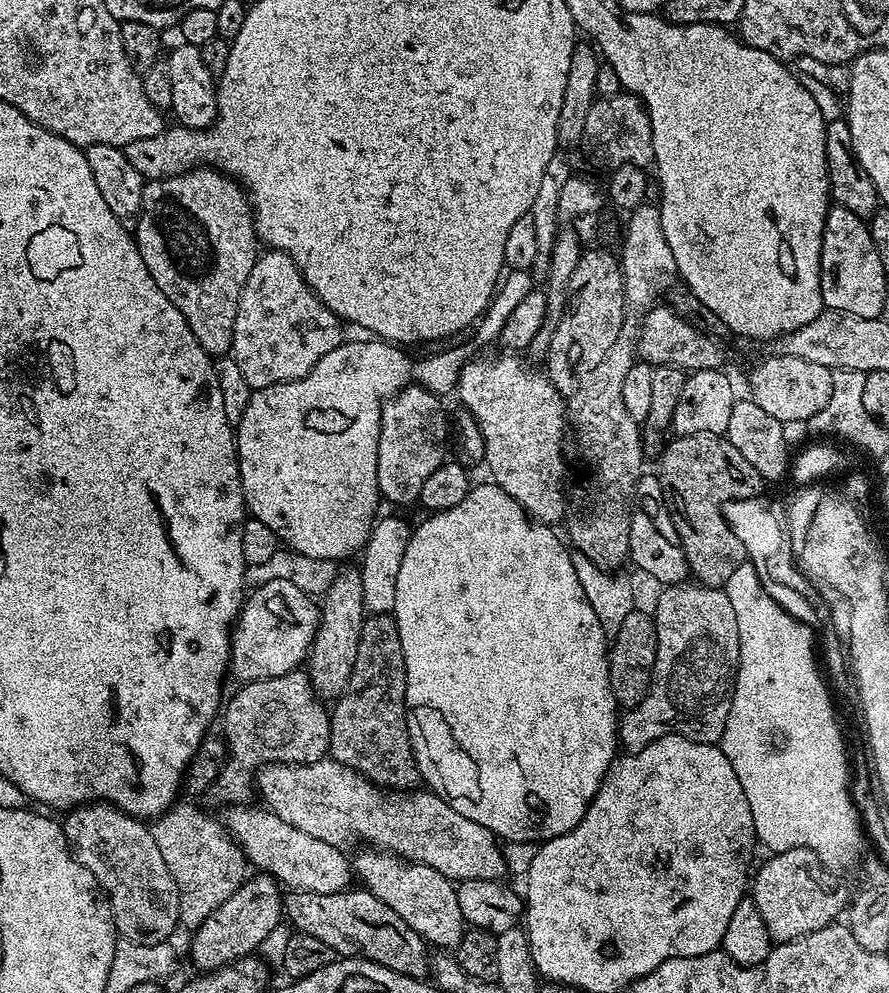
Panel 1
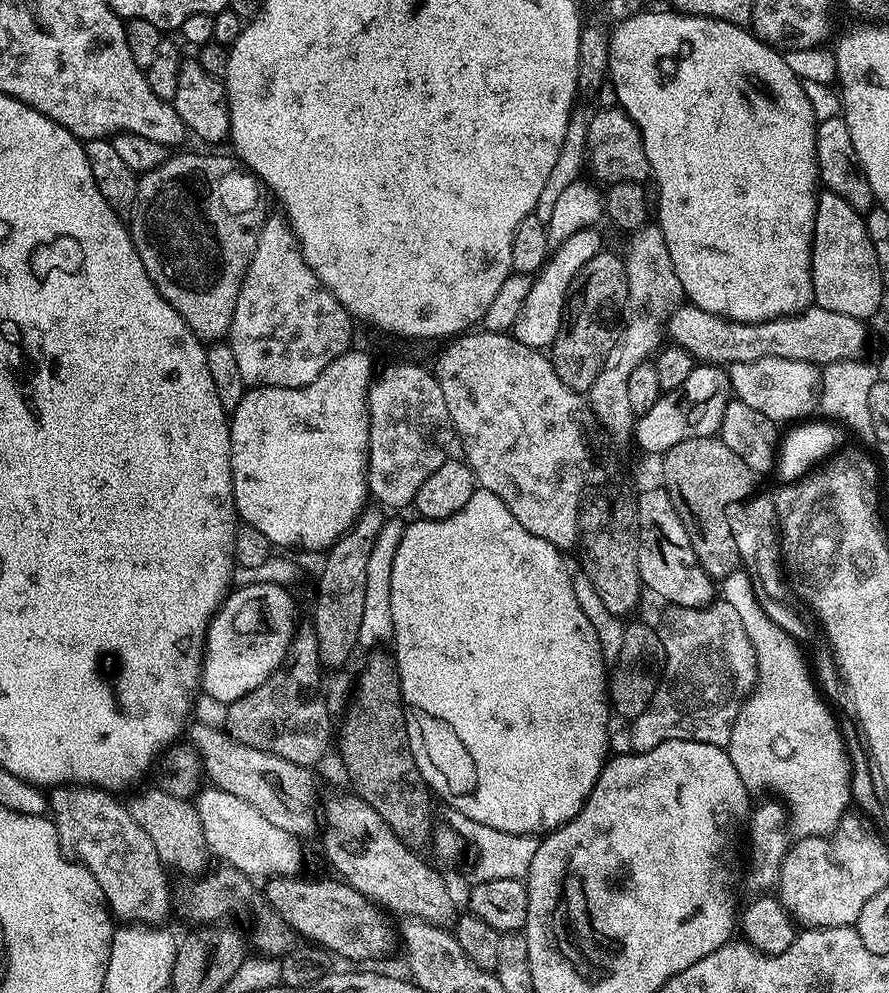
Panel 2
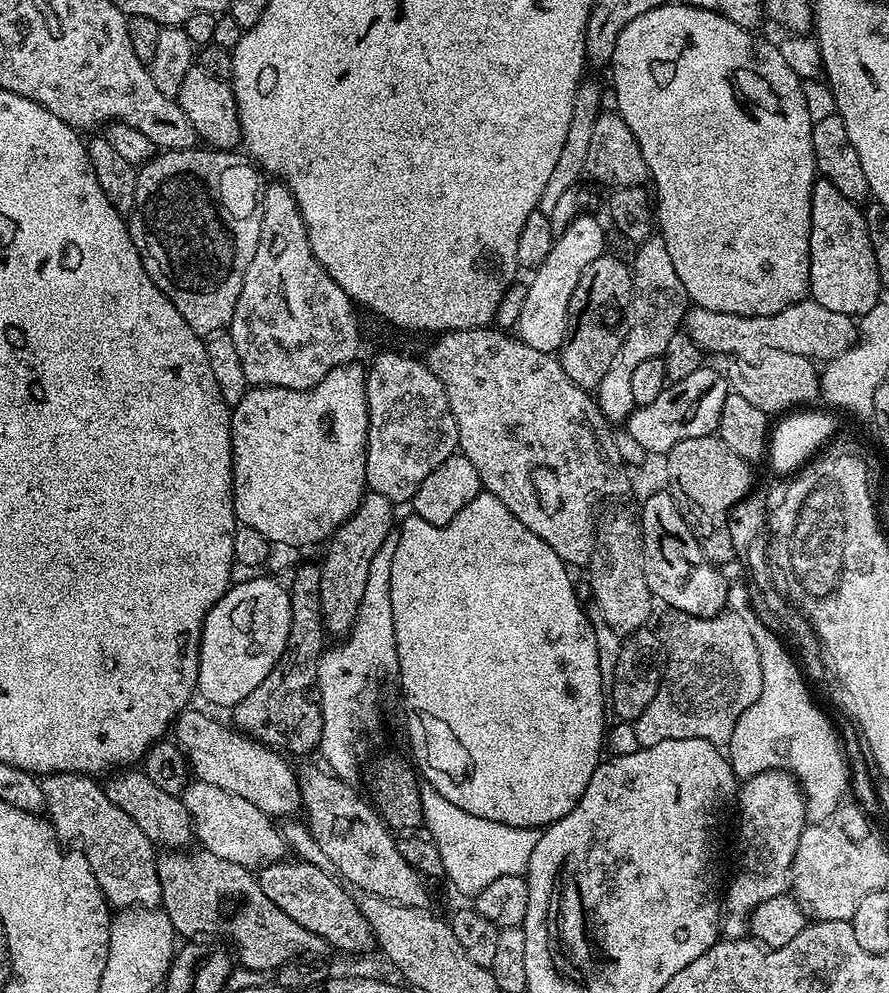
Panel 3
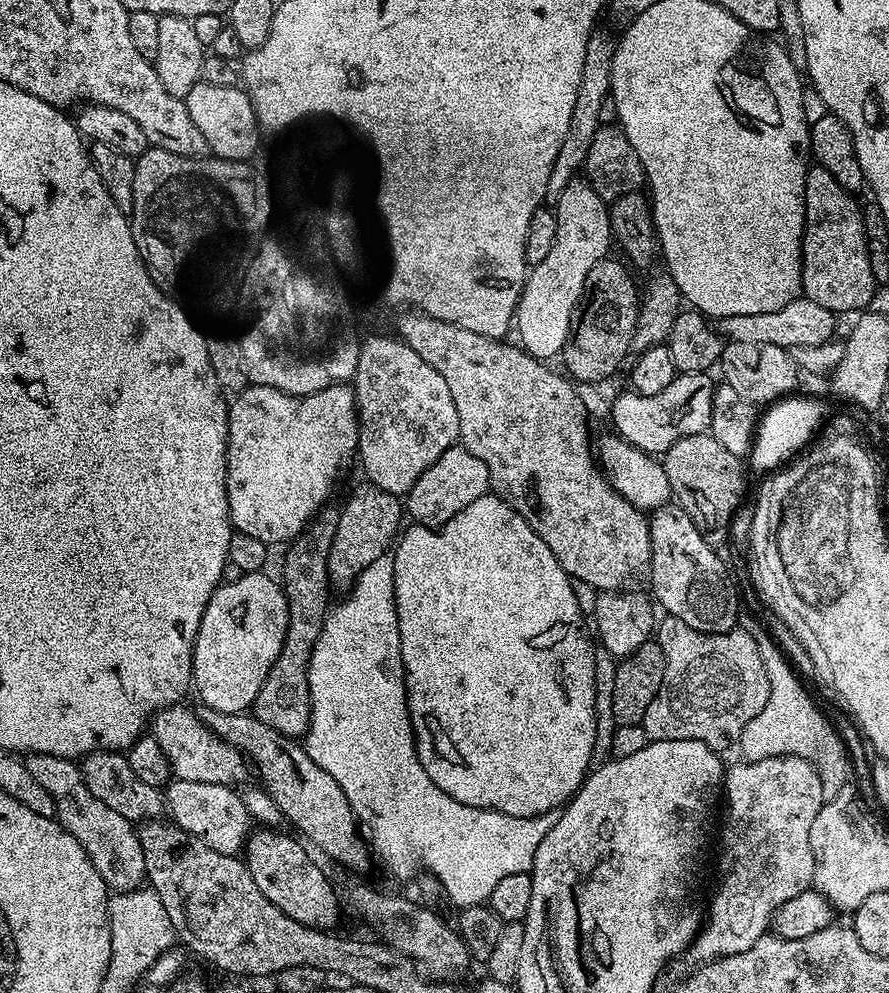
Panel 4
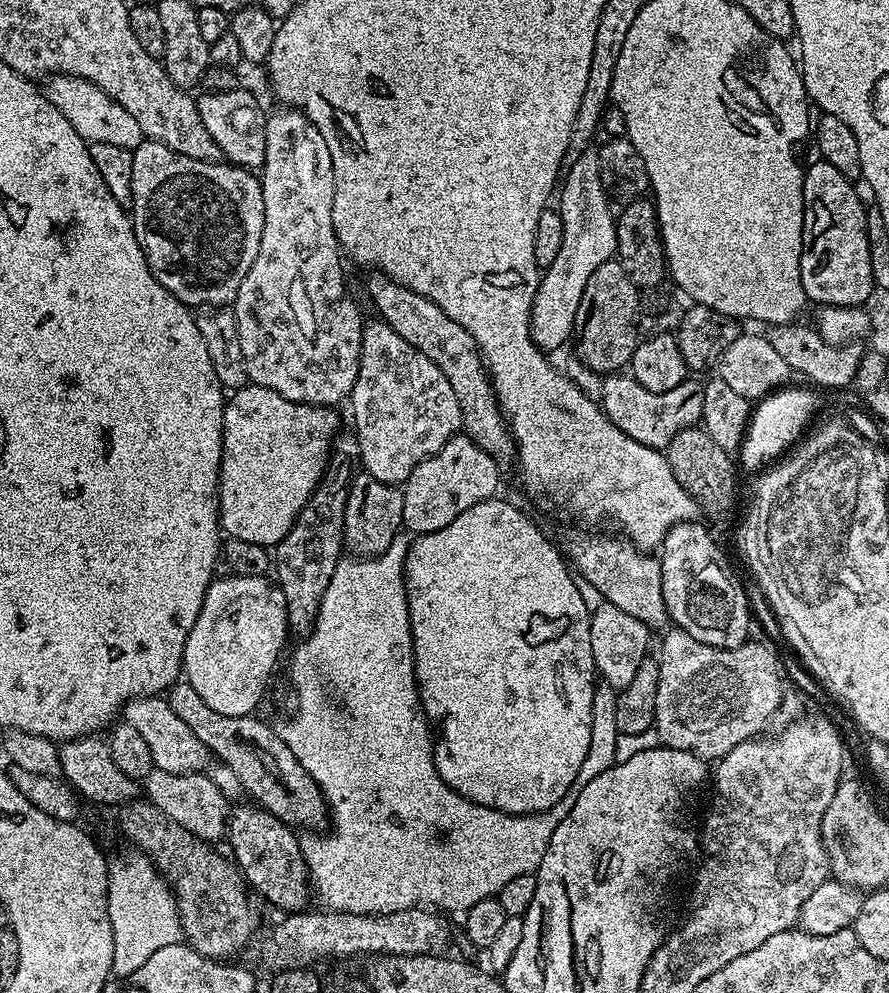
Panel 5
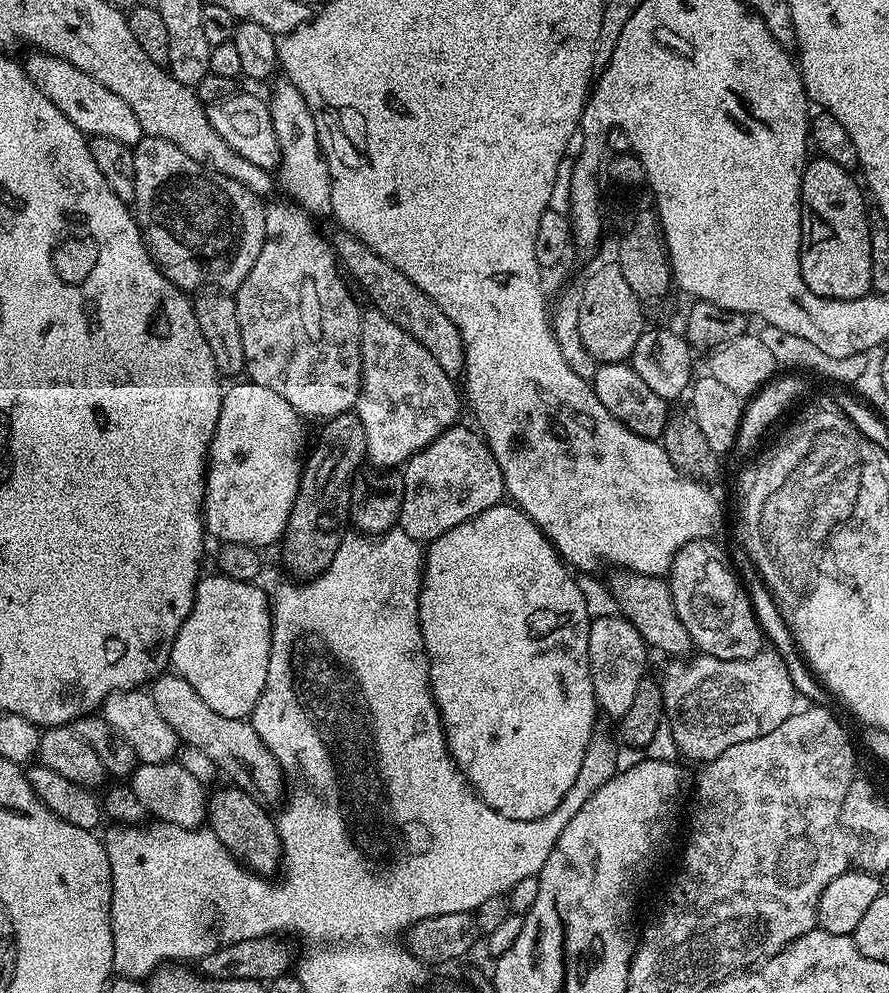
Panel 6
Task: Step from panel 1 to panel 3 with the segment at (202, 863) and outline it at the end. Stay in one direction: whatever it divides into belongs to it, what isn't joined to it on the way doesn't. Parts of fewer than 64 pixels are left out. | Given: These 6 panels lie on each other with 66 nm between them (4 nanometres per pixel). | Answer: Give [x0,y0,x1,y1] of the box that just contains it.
[103,770,193,850]

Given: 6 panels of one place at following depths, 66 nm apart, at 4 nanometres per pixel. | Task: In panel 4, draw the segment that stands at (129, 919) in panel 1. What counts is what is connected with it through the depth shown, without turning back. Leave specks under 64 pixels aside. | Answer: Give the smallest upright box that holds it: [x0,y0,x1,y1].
[23,754,146,893]

